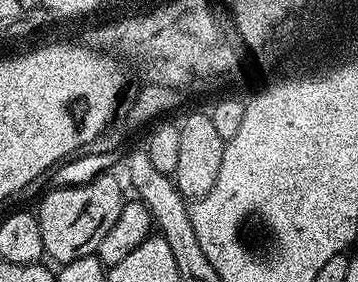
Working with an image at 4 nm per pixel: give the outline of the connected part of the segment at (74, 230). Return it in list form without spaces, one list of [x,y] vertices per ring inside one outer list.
[[[97,177],[90,185],[69,185],[66,189],[53,189],[50,193],[49,191],[50,189],[40,198],[41,206],[35,209],[44,256],[57,261],[56,263],[94,256],[103,237],[107,235],[107,231],[110,231],[119,217],[123,204],[120,183],[113,177]]]

